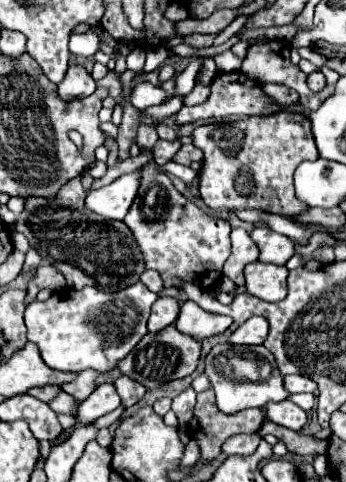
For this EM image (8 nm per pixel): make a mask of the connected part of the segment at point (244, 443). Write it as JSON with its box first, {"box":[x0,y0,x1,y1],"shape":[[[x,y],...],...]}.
{"box":[223,434,261,456],"shape":[[[237,434],[231,436],[225,444],[223,444],[223,454],[231,456],[231,454],[253,454],[257,450],[261,442],[261,436],[255,434]]]}

